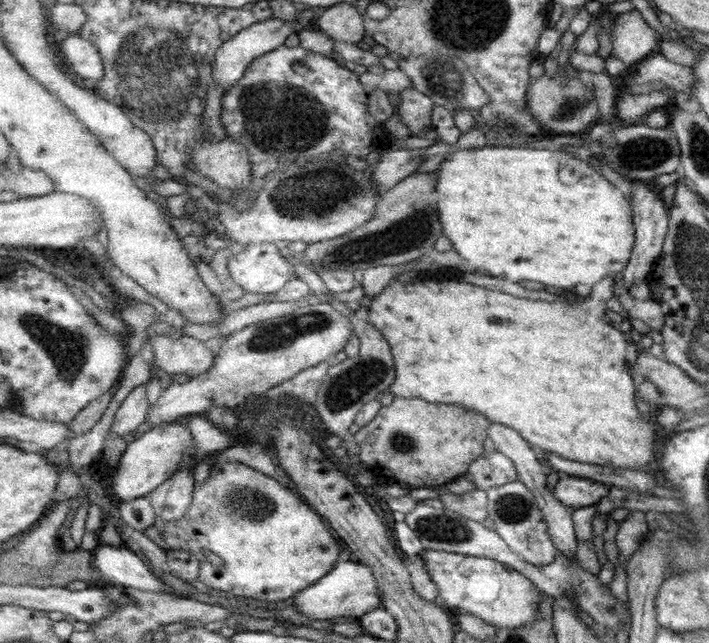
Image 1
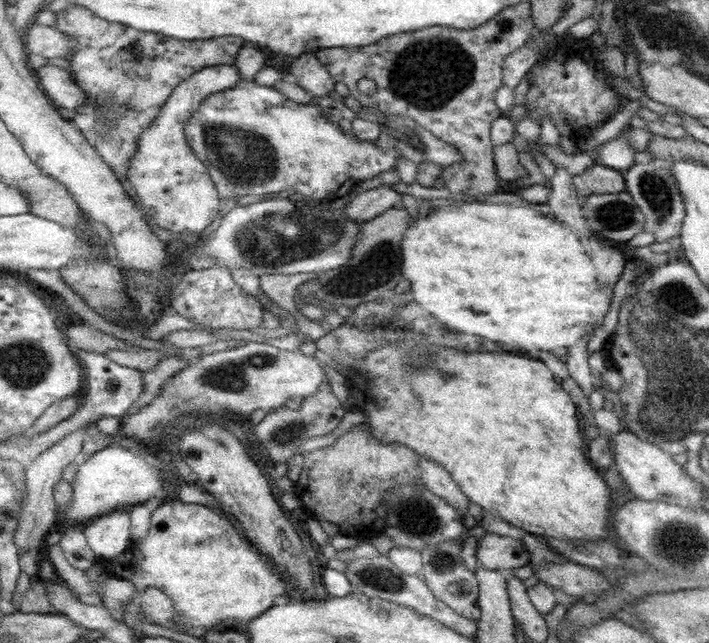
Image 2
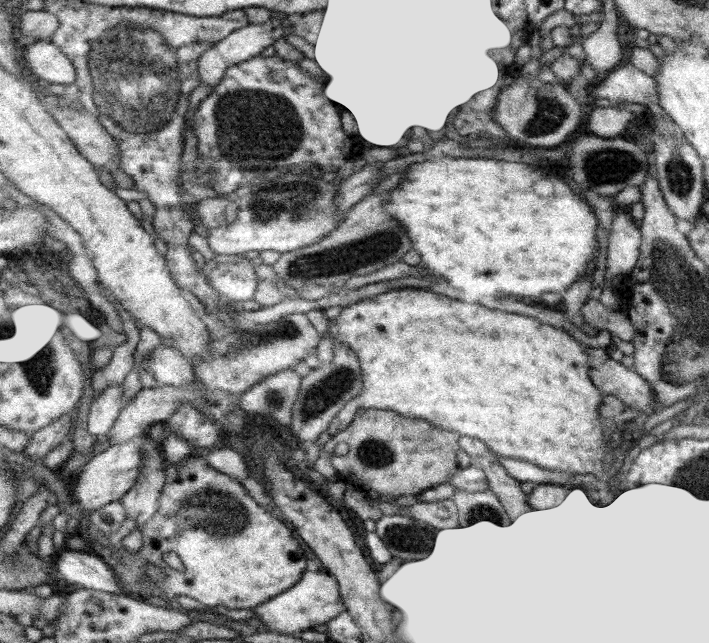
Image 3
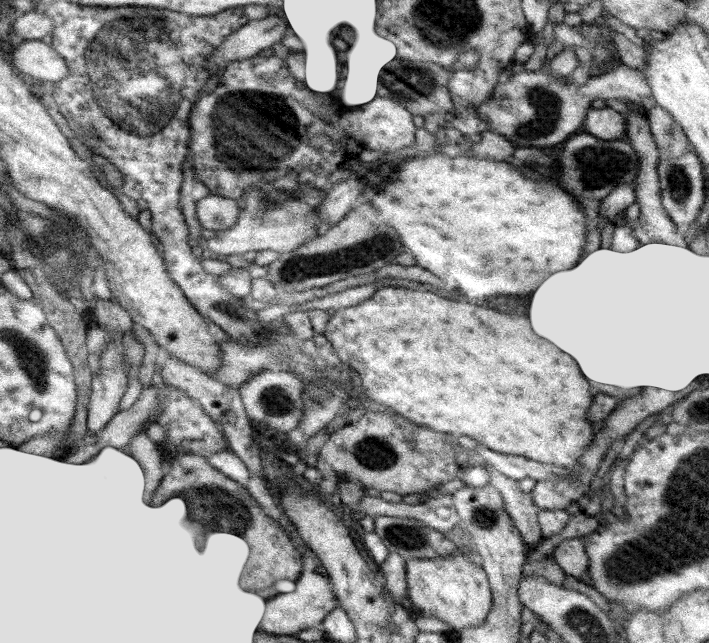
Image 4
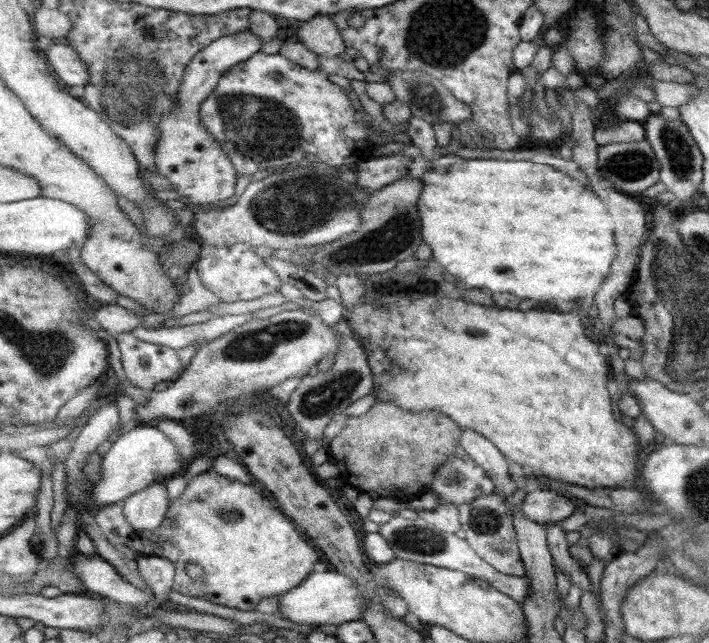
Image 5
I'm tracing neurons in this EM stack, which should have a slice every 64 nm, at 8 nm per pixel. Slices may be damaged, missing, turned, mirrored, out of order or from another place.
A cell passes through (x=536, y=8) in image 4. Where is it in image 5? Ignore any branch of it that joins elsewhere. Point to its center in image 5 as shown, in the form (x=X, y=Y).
(x=553, y=0)

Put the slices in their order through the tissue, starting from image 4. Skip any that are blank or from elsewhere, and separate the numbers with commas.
4, 3, 1, 5, 2

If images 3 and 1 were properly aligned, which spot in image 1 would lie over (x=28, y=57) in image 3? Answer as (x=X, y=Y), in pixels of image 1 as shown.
(x=51, y=51)

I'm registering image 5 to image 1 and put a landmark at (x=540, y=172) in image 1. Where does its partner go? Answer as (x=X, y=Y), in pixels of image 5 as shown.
(x=516, y=184)

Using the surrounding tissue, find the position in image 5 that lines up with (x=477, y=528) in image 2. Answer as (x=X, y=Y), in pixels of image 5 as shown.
(x=515, y=485)

